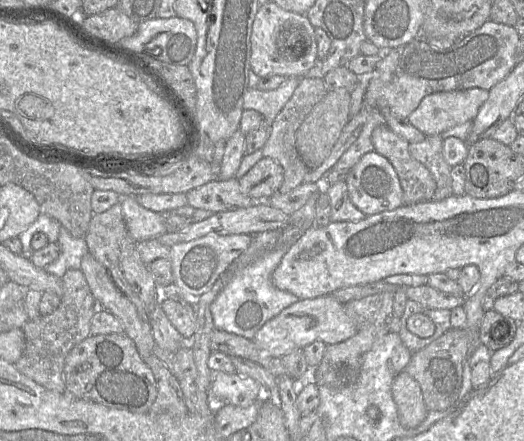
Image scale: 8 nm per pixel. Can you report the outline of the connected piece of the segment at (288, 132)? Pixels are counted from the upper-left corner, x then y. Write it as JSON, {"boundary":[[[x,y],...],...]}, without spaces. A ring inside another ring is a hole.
{"boundary":[[[300,77],[298,86],[296,87],[291,98],[271,123],[270,136],[262,148],[262,155],[263,157],[270,157],[276,160],[283,167],[284,178],[278,190],[278,192],[281,194],[288,193],[297,186],[304,183],[305,176],[310,171],[301,159],[296,148],[295,135],[296,131],[306,116],[311,112],[313,107],[326,95],[327,92],[328,90],[323,79]]]}

